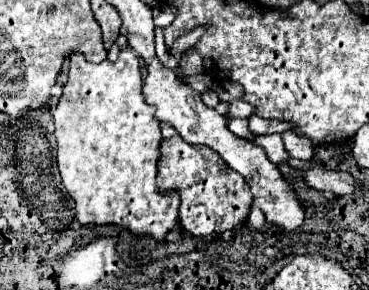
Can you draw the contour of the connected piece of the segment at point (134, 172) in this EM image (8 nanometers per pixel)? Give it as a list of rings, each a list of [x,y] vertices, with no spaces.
[[[120,50],[116,62],[104,60],[92,64],[80,52],[70,54],[68,82],[54,110],[54,136],[58,142],[58,168],[62,184],[76,202],[76,218],[80,224],[118,224],[128,228],[132,234],[154,236],[164,240],[166,232],[172,230],[178,218],[180,198],[178,192],[162,194],[156,188],[158,158],[160,158],[160,122],[154,120],[154,108],[150,108],[142,94],[142,72],[140,60],[130,50]]]

